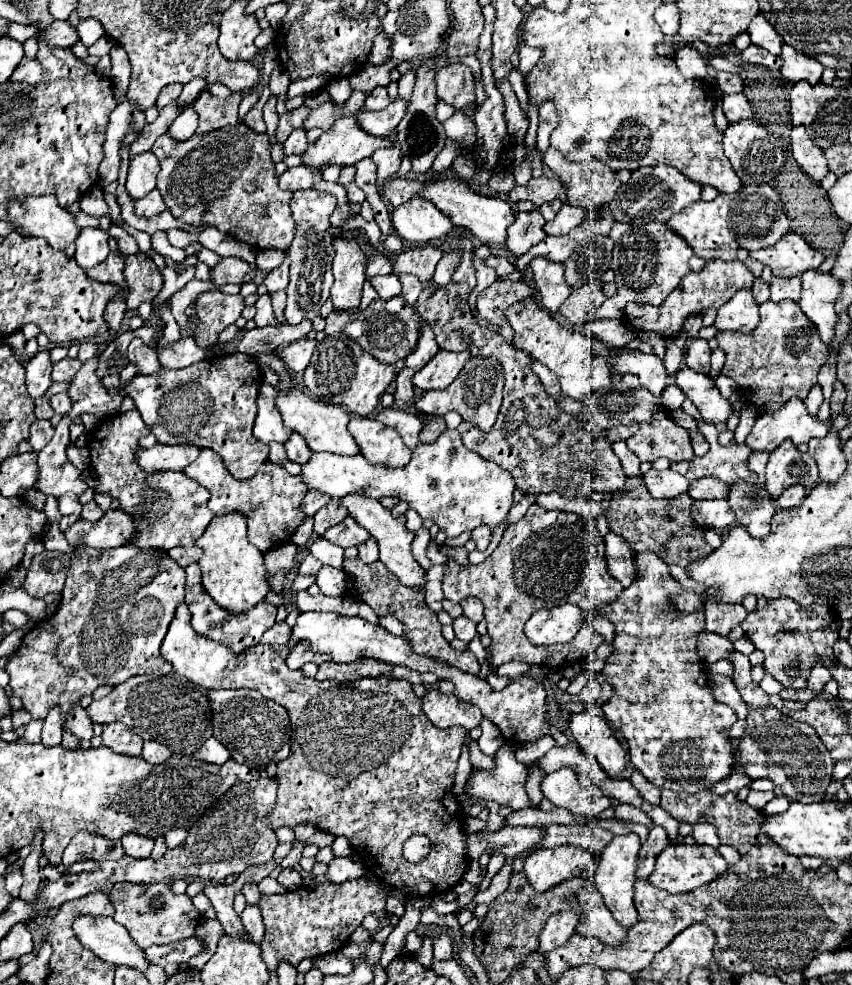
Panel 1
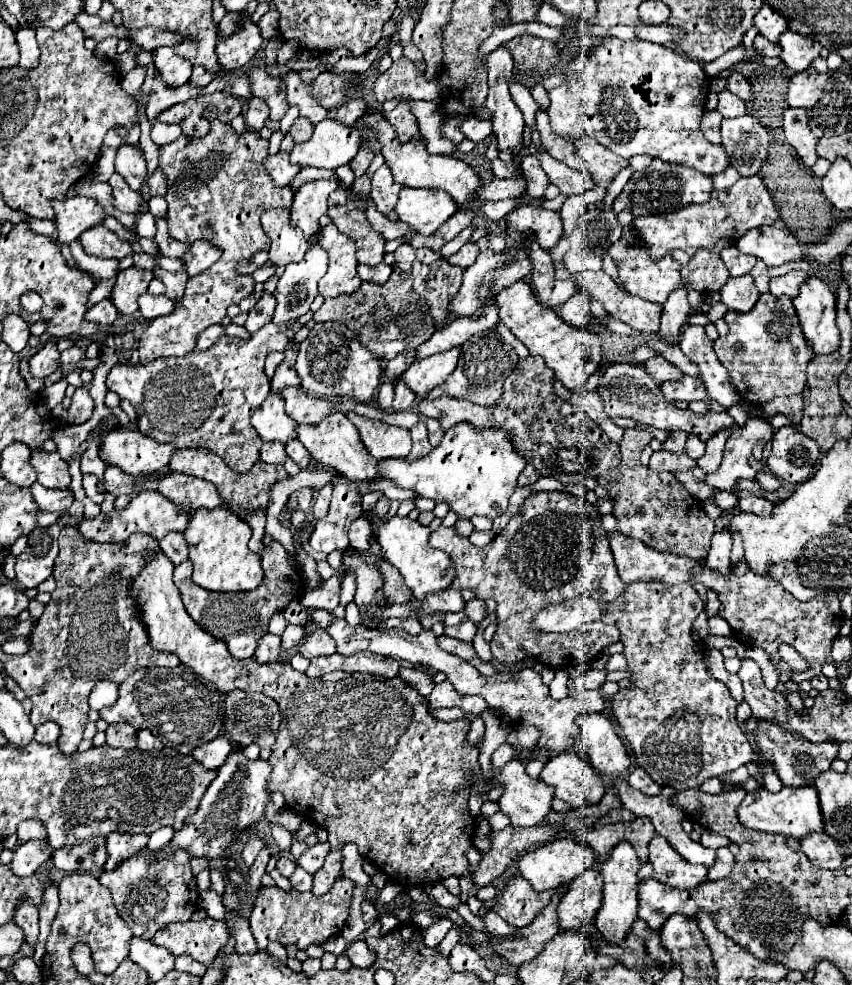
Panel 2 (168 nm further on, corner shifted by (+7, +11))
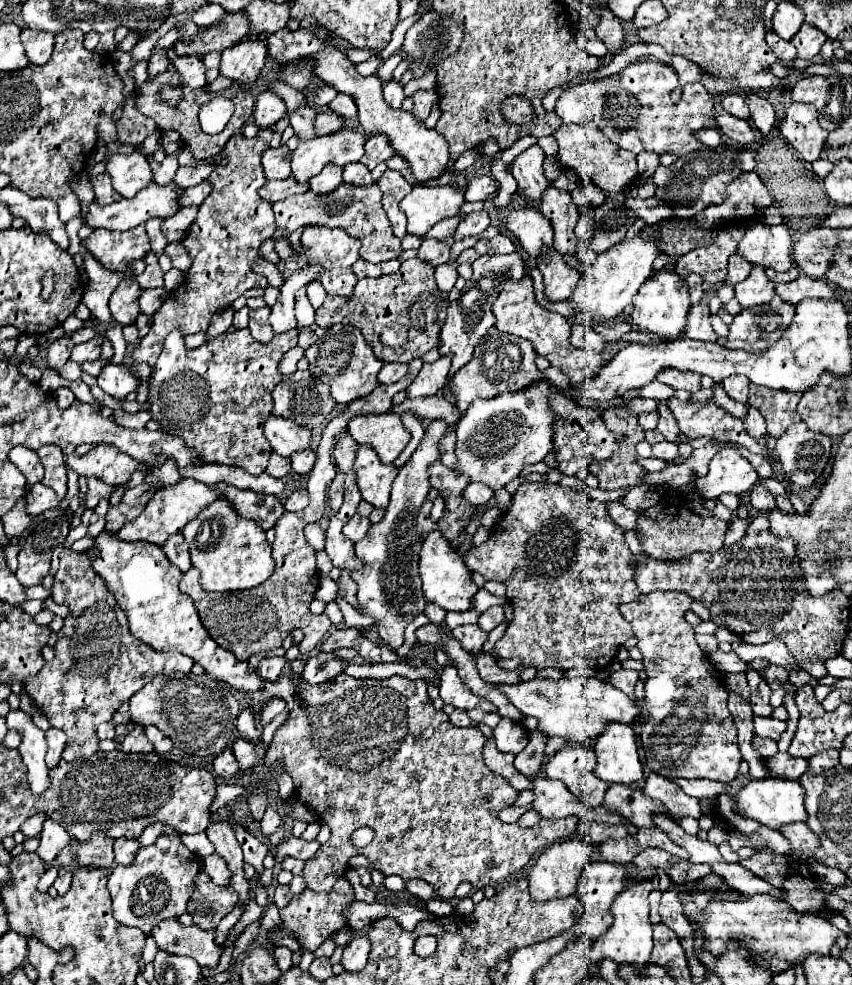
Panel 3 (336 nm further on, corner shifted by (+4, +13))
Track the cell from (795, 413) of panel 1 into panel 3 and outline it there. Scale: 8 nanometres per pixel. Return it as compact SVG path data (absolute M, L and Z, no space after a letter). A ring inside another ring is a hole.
M721 449L709 463L709 473L697 481L697 491L703 499L719 499L723 493L741 495L759 479L757 471L737 449Z

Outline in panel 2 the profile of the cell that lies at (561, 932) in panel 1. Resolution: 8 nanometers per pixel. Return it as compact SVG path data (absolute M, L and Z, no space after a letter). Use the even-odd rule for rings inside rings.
M588 869L568 889L558 903L558 929L578 929L580 925L594 919L600 907L600 873Z

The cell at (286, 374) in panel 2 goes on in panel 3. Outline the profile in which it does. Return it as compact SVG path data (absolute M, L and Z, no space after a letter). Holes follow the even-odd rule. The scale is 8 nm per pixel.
M295 371L273 389L273 413L293 419L305 429L323 427L337 407L329 387L319 381L319 391L313 391L317 381L307 371Z

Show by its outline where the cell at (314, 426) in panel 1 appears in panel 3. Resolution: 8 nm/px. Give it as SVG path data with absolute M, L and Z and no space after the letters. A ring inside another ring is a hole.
M359 447L355 461L355 475L359 479L359 491L367 503L377 509L387 509L391 485L399 469L395 465L385 465L379 461L375 451L369 447Z

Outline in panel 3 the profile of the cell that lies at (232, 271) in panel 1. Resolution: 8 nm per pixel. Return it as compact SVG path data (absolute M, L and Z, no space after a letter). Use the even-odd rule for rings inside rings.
M169 243L165 251L167 251L167 255L171 257L173 267L177 267L177 269L181 269L181 271L187 271L187 269L191 267L191 257L187 255L183 243Z

